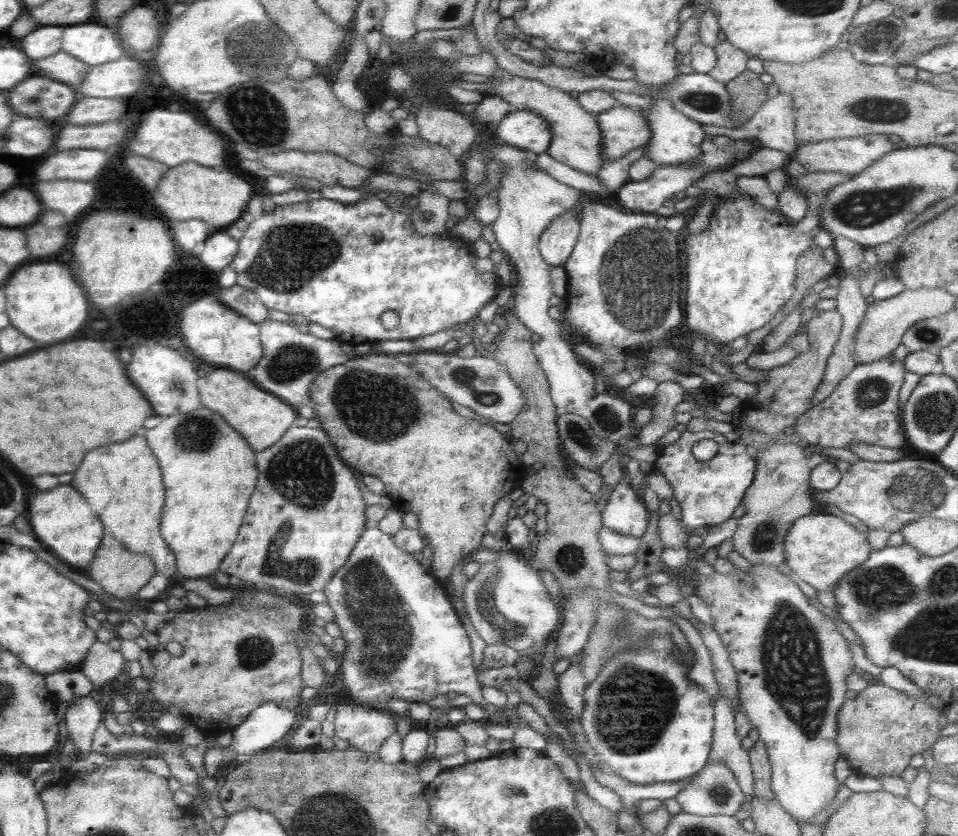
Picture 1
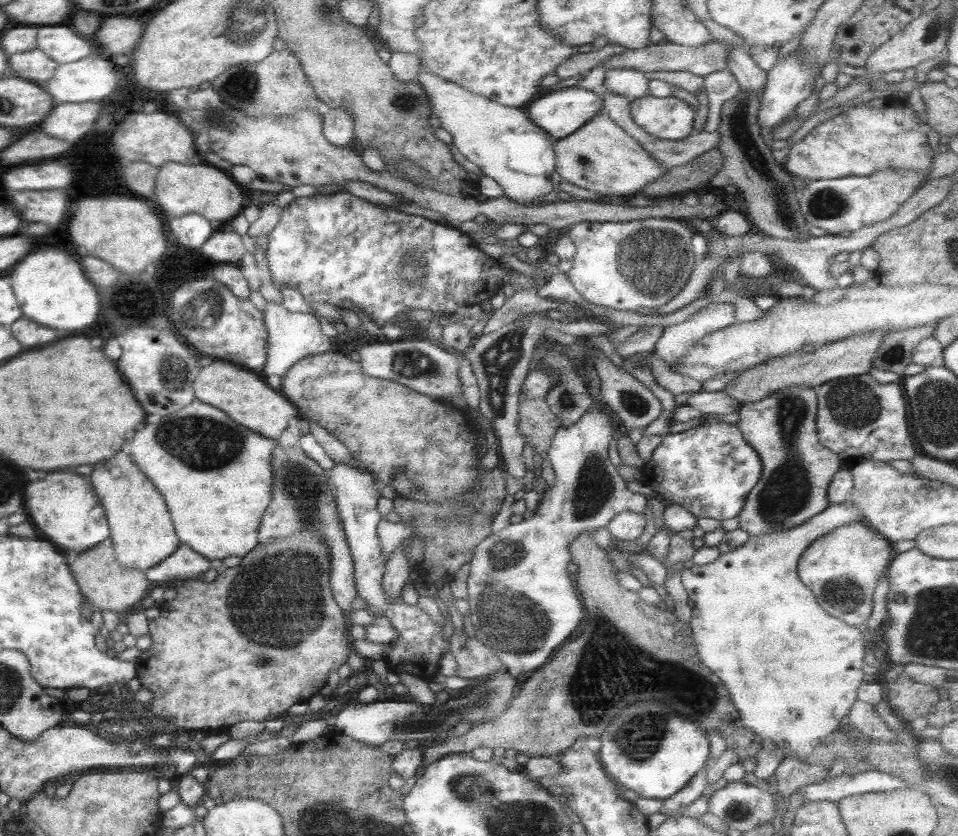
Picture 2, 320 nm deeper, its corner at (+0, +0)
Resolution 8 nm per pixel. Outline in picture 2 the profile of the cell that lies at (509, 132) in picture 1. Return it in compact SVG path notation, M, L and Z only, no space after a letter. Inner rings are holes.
M574 86L563 87L557 88L555 91L546 91L539 98L533 100L527 105L526 113L531 122L534 122L544 133L557 140L575 132L589 119L599 115L602 112L601 102L602 100L597 94L594 94L593 90Z

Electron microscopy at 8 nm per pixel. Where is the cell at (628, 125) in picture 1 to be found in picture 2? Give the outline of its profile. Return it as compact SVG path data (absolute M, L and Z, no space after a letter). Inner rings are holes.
M645 96L629 102L629 116L647 134L661 140L681 140L693 130L695 114L674 97Z

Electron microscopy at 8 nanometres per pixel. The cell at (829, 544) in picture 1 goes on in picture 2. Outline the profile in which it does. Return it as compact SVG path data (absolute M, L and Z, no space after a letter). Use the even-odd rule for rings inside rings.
M861 522L840 526L814 540L801 553L799 560L796 561L797 577L815 595L816 601L827 614L841 619L841 622L849 626L864 630L865 622L871 612L871 594L874 593L879 577L885 574L894 555L891 546L890 541Z

